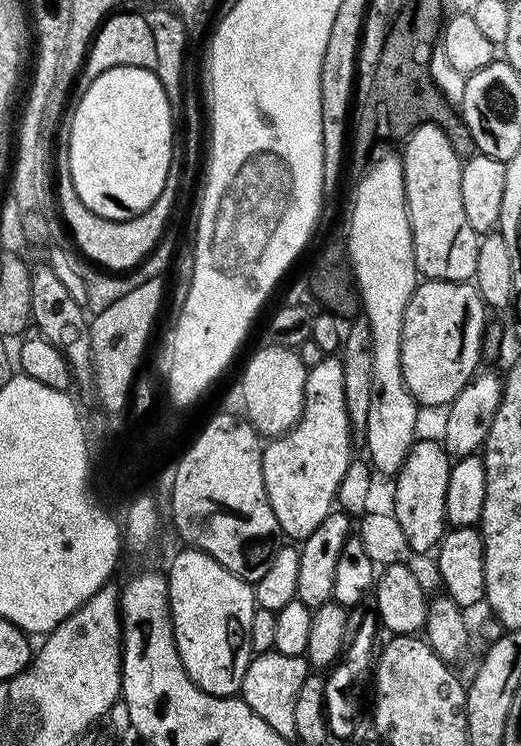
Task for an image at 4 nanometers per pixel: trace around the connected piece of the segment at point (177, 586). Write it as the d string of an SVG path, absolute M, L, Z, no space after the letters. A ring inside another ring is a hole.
M185 547L166 568L168 578L168 601L172 611L172 633L176 639L178 658L186 674L206 694L215 696L236 696L242 686L242 678L253 658L250 646L250 618L257 610L256 594L253 585L247 580L230 574L210 554L199 552L196 548Z

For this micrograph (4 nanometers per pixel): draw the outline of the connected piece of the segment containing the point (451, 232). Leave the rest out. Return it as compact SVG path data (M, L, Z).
M419 124L411 136L403 141L402 147L404 193L408 203L408 221L412 231L417 273L424 280L471 281L478 266L481 237L472 229L470 222L466 222L466 210L462 207L462 161L458 154L454 154L448 133L436 124Z

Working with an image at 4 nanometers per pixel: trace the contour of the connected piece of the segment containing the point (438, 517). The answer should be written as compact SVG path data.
M420 438L409 448L400 471L395 473L396 489L392 492L392 500L396 505L391 506L390 512L398 520L399 526L402 526L402 531L406 534L406 541L413 553L431 553L444 537L446 531L446 486L450 482L452 466L453 461L439 439L423 440Z

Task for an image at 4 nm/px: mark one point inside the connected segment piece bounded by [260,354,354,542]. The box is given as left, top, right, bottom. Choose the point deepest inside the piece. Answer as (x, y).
(302, 470)

